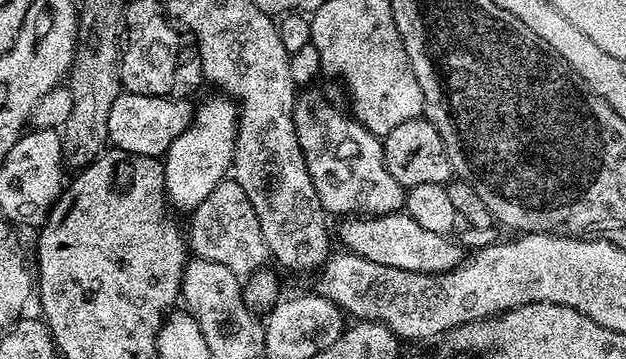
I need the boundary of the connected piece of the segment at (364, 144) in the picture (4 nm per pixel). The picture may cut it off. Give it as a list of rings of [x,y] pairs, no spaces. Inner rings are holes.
[[[308,86],[303,89],[296,97],[294,106],[294,130],[298,134],[298,146],[302,146],[302,158],[306,158],[306,170],[310,170],[310,182],[314,182],[314,190],[318,194],[320,204],[324,207],[325,213],[336,215],[336,218],[347,218],[349,216],[385,216],[391,212],[401,211],[405,207],[406,189],[398,182],[394,182],[394,174],[386,170],[384,161],[384,146],[381,137],[374,135],[366,126],[362,126],[346,107],[346,96],[339,87],[336,88],[316,88]]]

